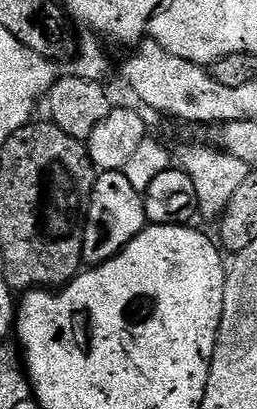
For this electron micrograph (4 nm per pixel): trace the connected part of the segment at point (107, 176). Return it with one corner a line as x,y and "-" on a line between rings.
105,171
100,174
93,188
93,198
89,200
89,215
85,223
85,242
83,251
85,252
84,264
92,267
102,265
104,261
109,261
117,253
121,253
131,239
135,239
147,228
147,201
138,189
133,187
126,179
124,172

